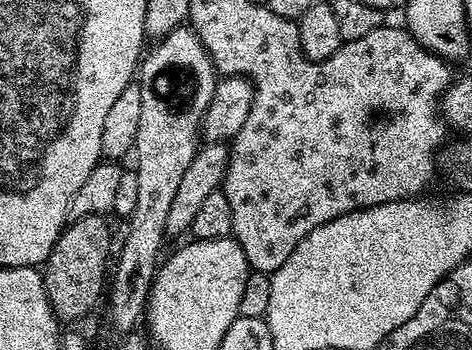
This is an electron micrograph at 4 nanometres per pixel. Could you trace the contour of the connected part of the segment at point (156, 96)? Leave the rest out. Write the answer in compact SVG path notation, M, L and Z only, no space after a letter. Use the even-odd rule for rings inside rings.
M183 26L172 30L166 35L163 40L157 41L153 45L154 48L145 53L144 59L140 64L140 75L137 77L136 83L140 86L140 126L136 130L136 142L134 143L134 152L136 157L138 156L138 165L136 165L136 183L137 183L137 197L136 197L136 210L132 210L132 214L125 221L126 224L126 237L122 240L122 249L117 249L116 260L118 256L118 262L113 263L112 275L108 280L108 300L110 296L110 324L118 331L118 334L125 334L135 331L136 325L134 324L143 319L146 311L146 302L150 298L150 287L154 285L154 275L158 272L160 267L160 261L163 259L164 251L162 252L162 243L168 240L166 235L166 227L168 226L168 213L172 206L172 202L176 195L176 190L180 186L180 181L184 178L184 170L188 170L188 162L192 162L192 158L198 153L200 147L200 133L202 130L202 119L206 116L208 106L212 102L214 97L214 91L218 85L220 79L219 73L216 71L212 58L208 54L208 50L204 50L204 42L200 42L200 38L195 34L193 28L189 26Z

